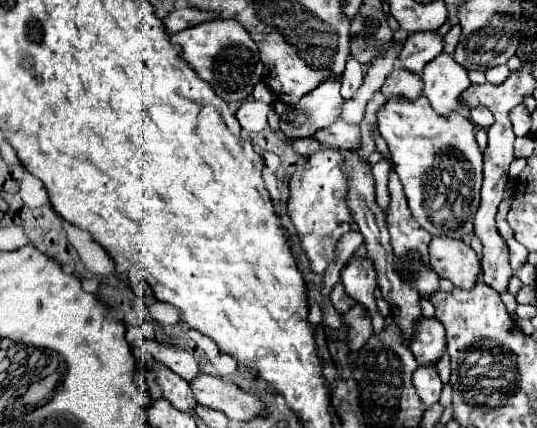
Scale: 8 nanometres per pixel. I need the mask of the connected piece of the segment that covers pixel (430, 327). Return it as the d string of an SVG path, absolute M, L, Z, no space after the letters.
M423 318L423 324L419 324L419 332L411 338L409 348L419 364L435 364L447 350L443 324L435 318Z

